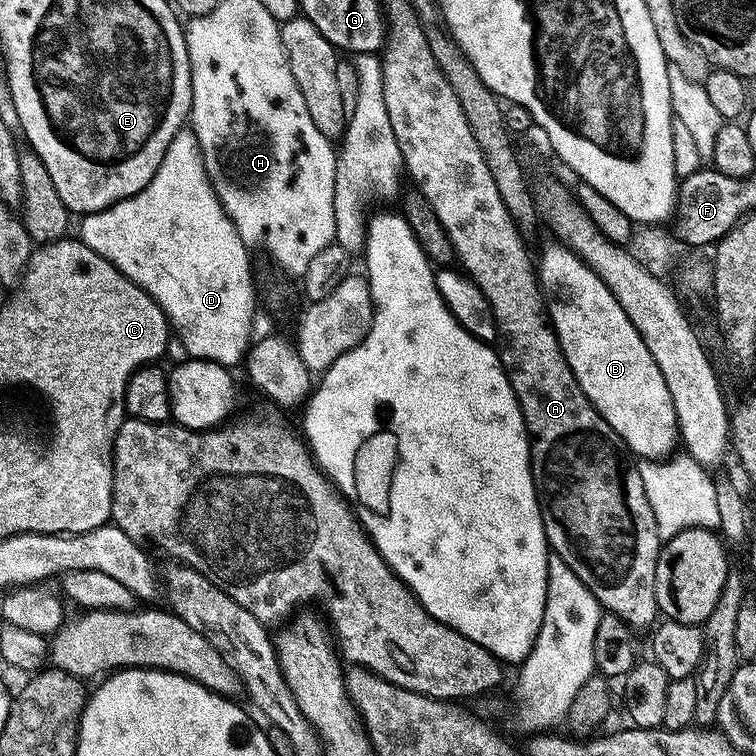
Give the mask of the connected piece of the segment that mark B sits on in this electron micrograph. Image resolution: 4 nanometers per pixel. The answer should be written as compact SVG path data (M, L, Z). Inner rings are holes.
M552 242L552 245L538 256L538 275L545 297L552 298L556 288L560 288L556 292L556 301L551 301L550 304L550 319L566 354L566 362L570 362L570 370L574 378L578 378L578 386L582 386L586 398L590 398L602 418L606 418L610 427L622 437L629 452L637 457L644 456L640 458L648 462L659 462L671 457L682 440L680 423L674 410L674 398L670 398L670 386L666 386L662 370L658 370L654 354L646 350L642 334L638 334L634 322L626 318L626 310L622 310L618 298L610 294L606 282L602 282L597 272L585 266L573 252L559 242Z

